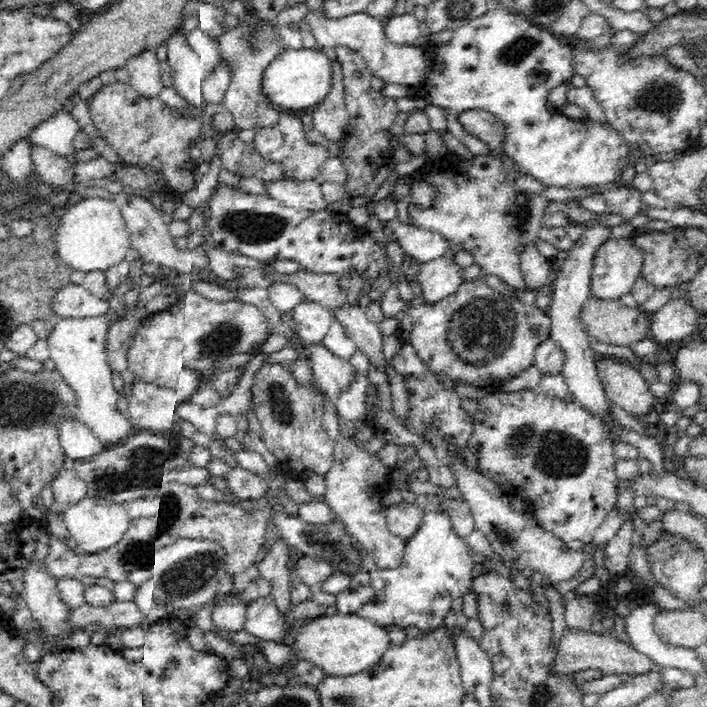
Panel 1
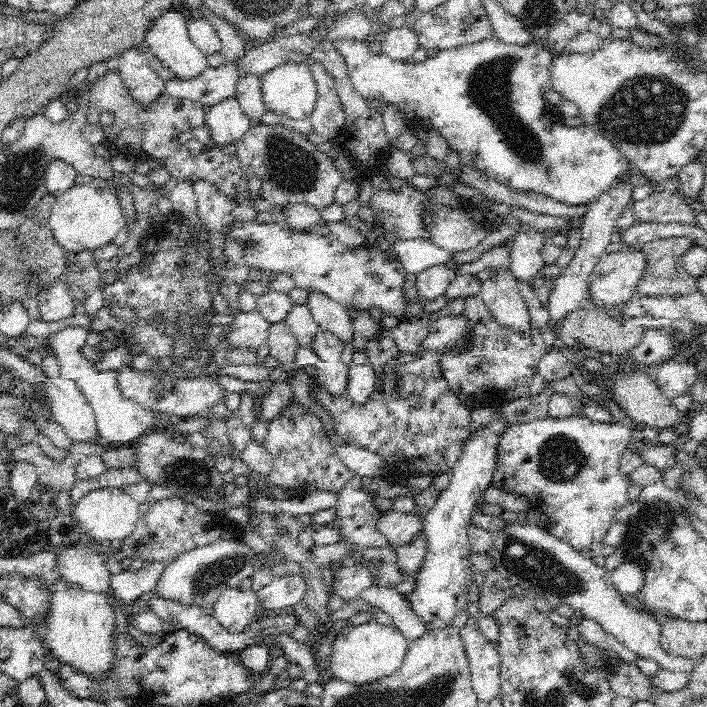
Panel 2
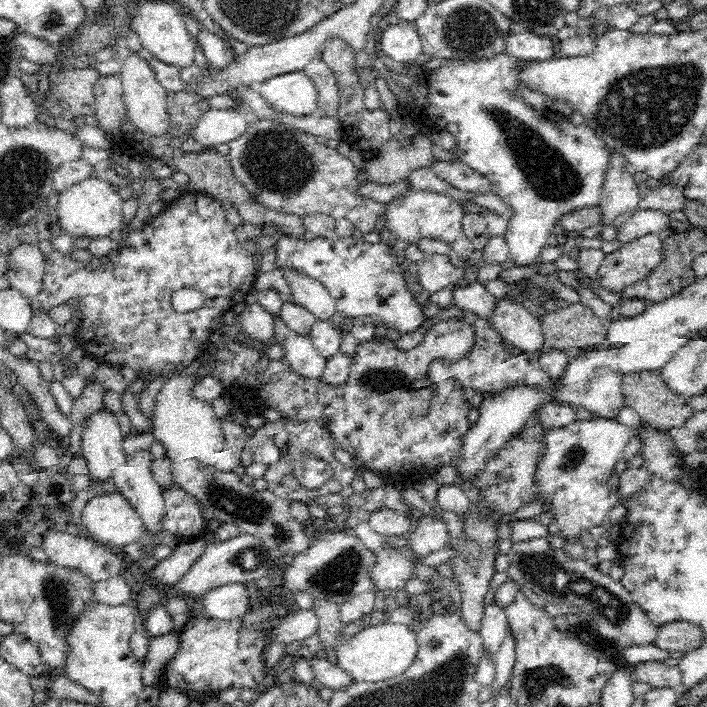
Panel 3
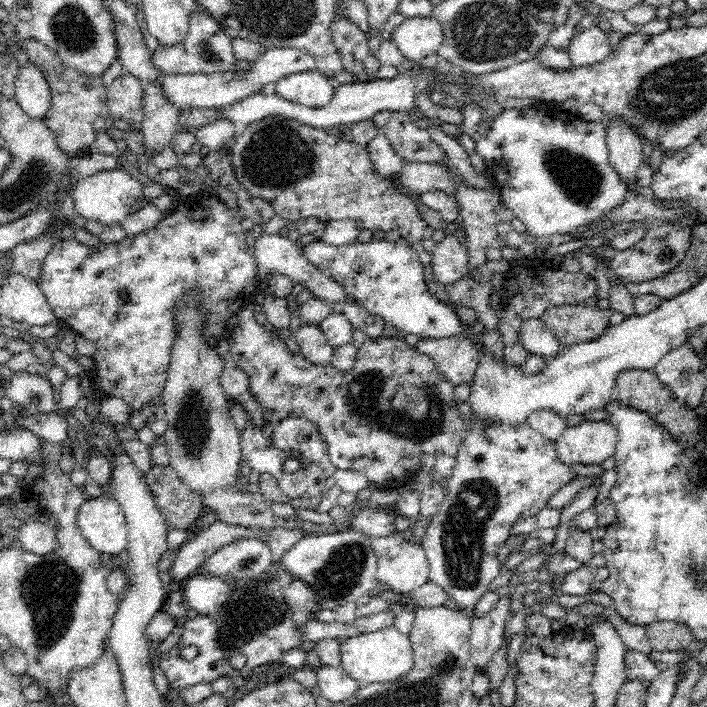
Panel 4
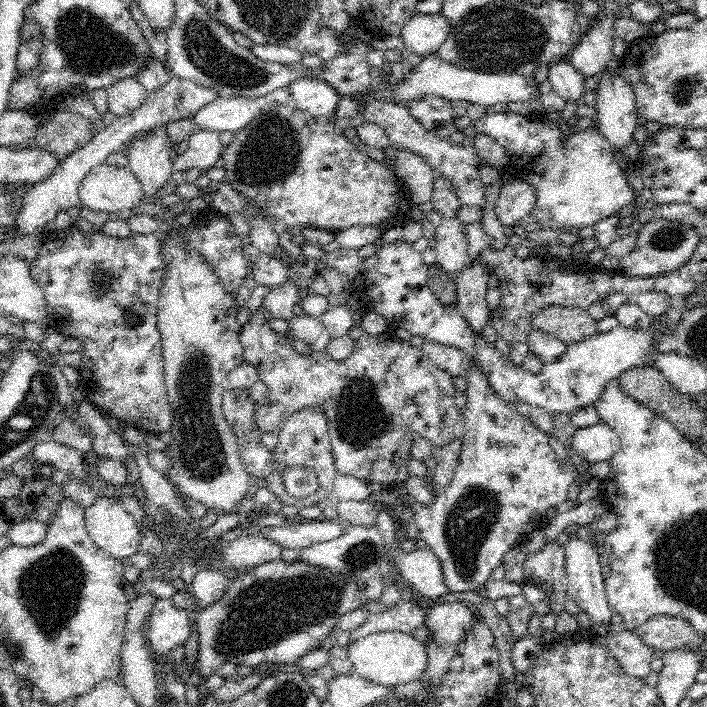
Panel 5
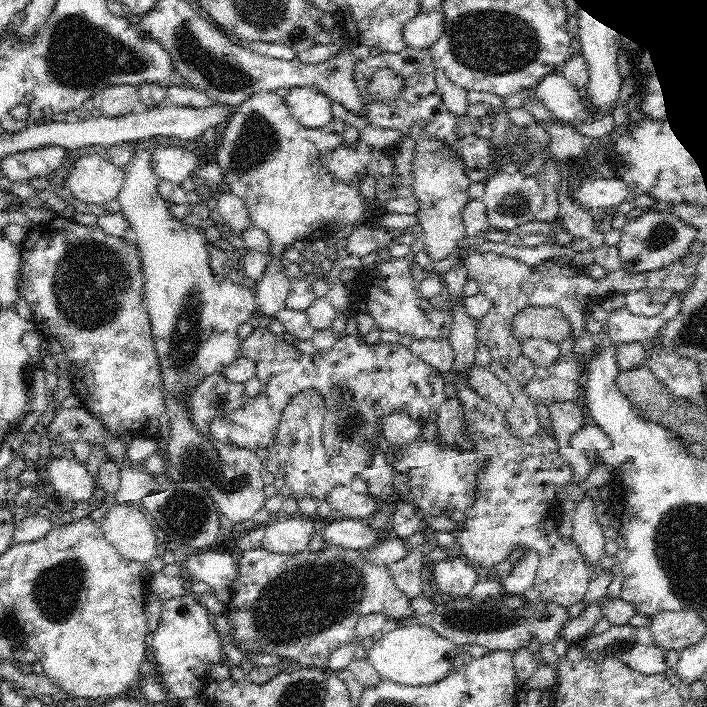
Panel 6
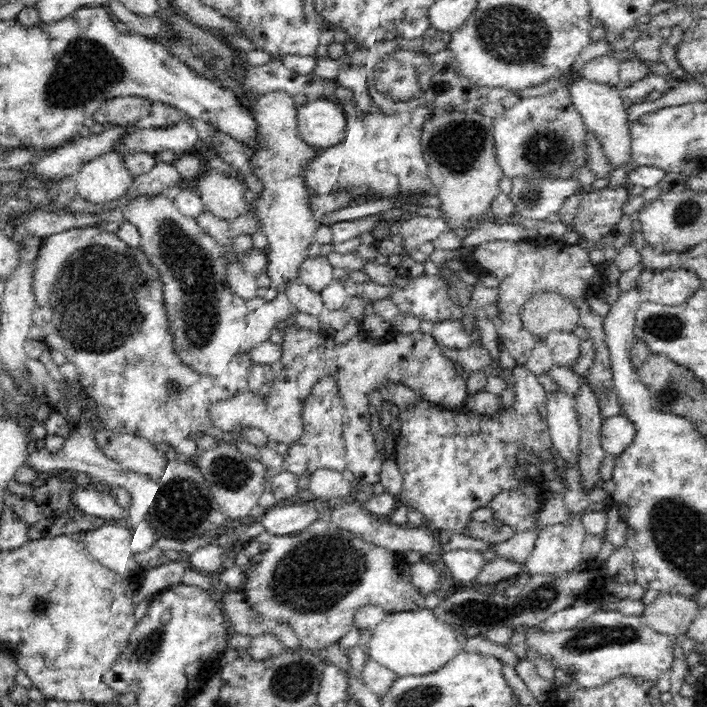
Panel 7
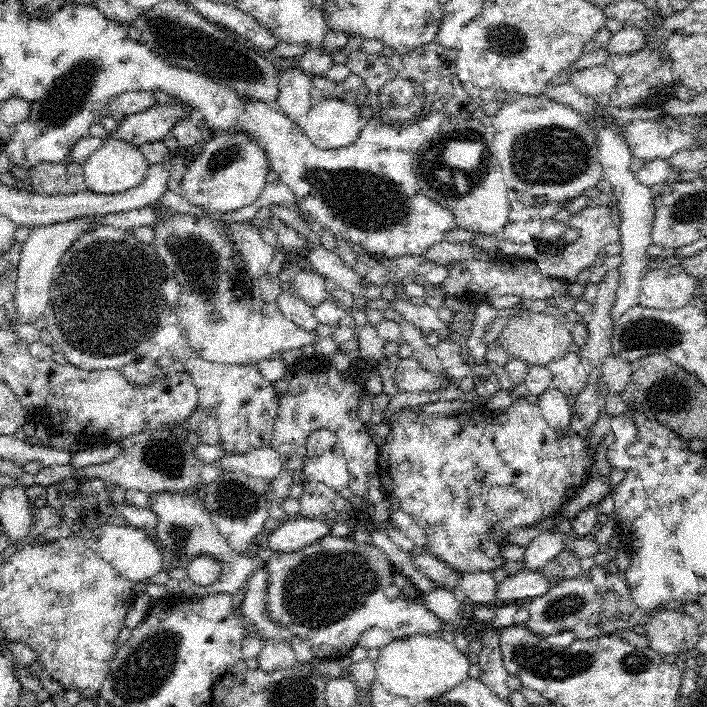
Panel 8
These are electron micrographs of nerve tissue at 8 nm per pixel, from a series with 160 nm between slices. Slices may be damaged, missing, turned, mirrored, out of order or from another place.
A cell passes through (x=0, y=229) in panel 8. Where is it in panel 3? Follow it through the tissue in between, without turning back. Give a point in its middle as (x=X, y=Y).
(x=14, y=313)

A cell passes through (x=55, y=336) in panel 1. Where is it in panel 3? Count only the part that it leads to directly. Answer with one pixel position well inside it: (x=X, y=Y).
(x=102, y=440)

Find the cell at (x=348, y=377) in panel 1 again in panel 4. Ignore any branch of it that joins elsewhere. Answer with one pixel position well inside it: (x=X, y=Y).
(x=314, y=347)

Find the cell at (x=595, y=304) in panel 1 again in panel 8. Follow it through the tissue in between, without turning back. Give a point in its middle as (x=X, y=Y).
(x=537, y=339)

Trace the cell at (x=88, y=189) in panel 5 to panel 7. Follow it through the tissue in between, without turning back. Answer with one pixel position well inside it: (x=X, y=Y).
(x=101, y=181)

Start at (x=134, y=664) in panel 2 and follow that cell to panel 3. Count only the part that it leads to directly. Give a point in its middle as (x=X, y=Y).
(x=214, y=655)

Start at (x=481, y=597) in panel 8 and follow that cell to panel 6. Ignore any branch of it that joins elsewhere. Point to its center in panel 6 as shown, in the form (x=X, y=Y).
(x=456, y=577)

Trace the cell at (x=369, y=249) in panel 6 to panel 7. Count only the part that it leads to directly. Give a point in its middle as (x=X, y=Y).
(x=421, y=230)

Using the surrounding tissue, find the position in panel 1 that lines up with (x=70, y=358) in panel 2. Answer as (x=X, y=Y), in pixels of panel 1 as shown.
(x=79, y=370)

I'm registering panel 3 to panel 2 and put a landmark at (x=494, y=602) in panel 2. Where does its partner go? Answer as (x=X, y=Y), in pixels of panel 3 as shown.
(x=496, y=601)

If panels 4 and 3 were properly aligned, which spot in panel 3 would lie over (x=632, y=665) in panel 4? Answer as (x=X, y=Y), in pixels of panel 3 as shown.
(x=643, y=663)

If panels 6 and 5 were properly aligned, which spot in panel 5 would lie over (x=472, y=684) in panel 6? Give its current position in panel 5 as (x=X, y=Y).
(x=460, y=685)

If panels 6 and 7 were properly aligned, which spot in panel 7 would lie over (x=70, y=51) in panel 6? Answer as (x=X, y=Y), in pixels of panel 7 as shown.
(x=77, y=62)

